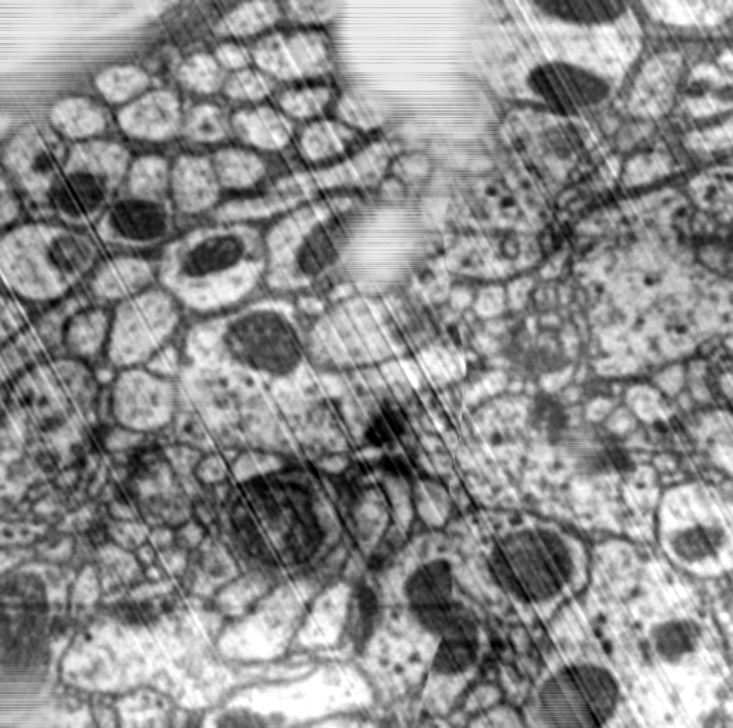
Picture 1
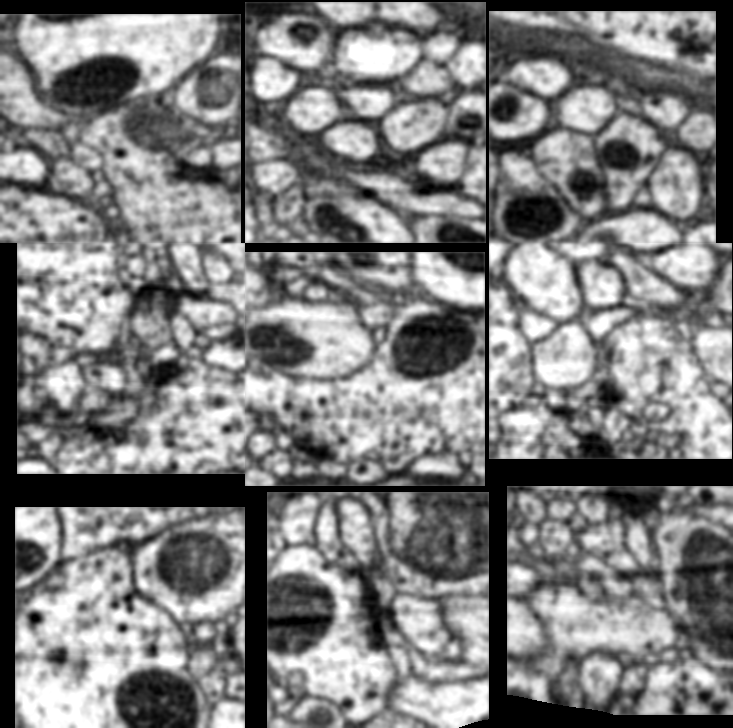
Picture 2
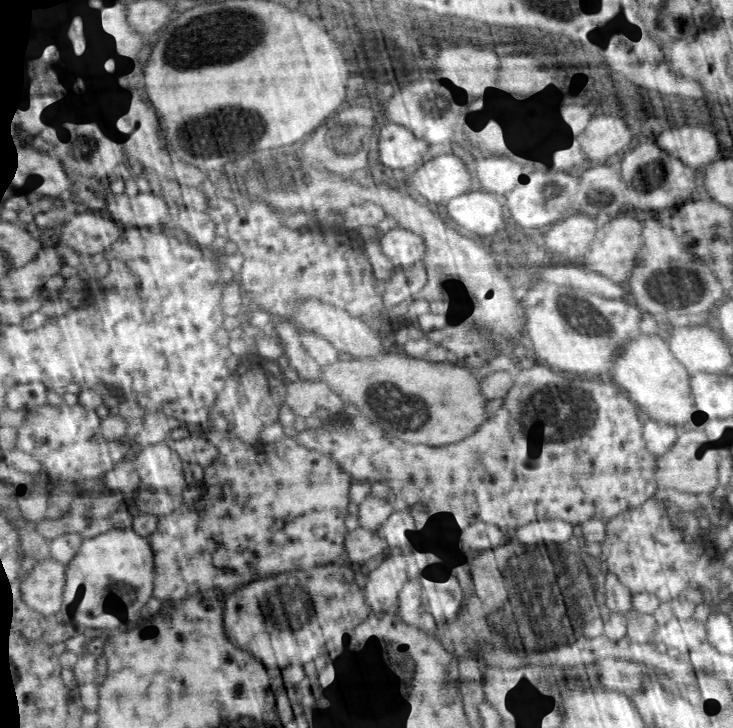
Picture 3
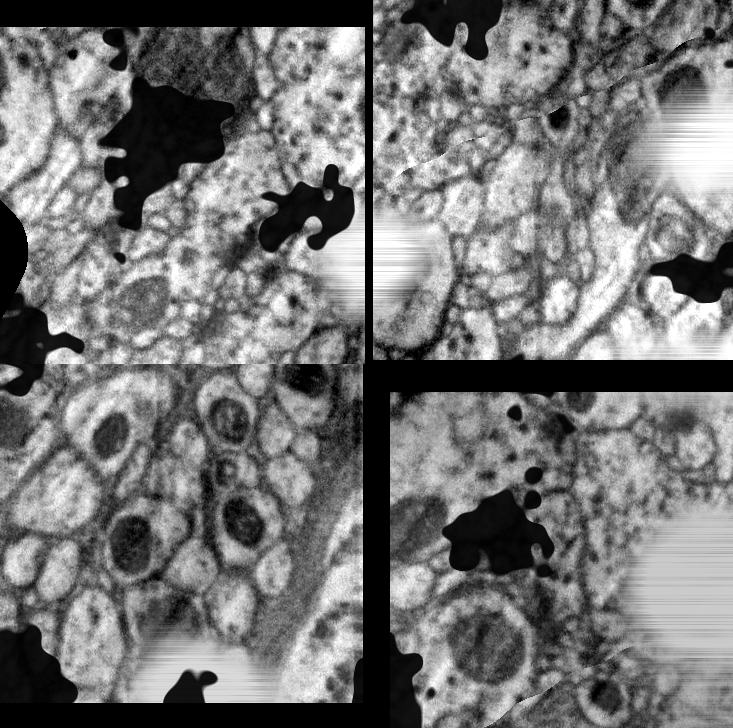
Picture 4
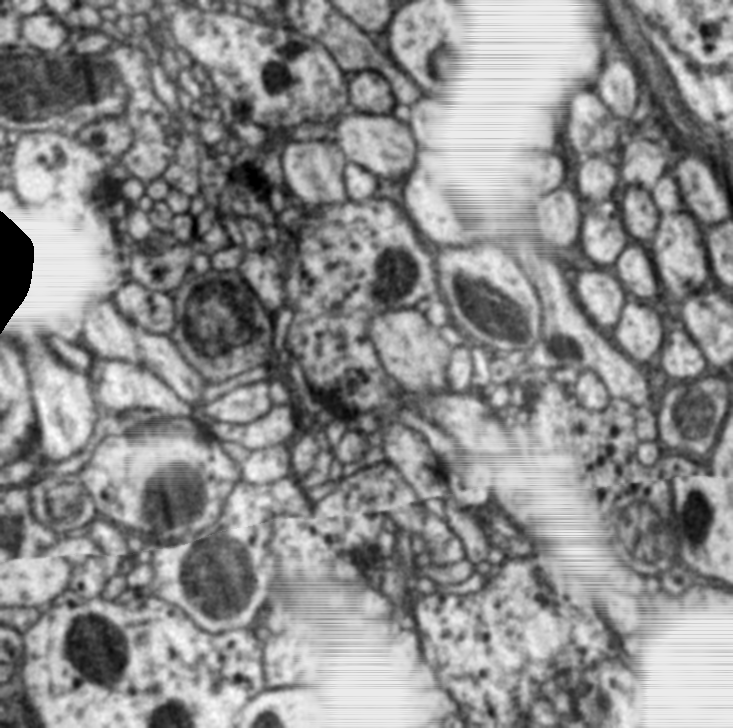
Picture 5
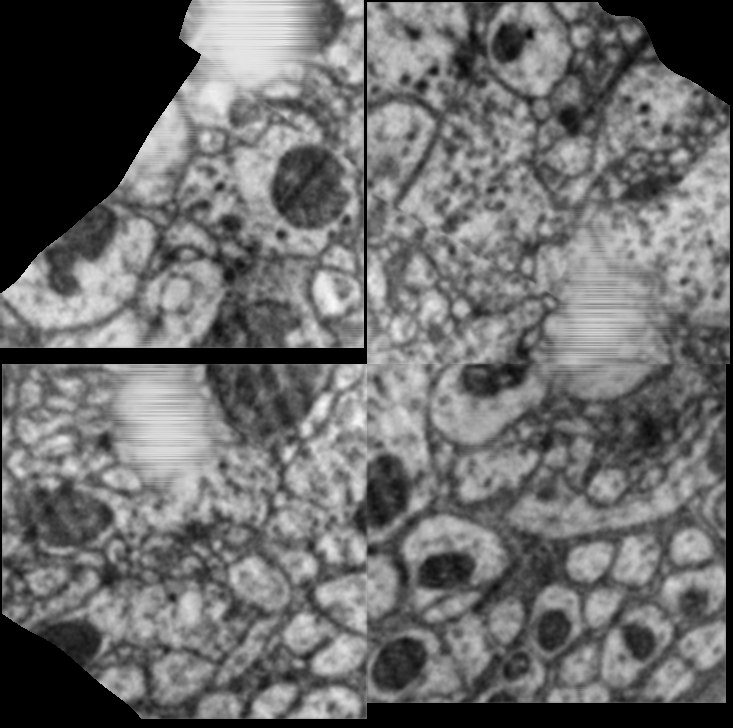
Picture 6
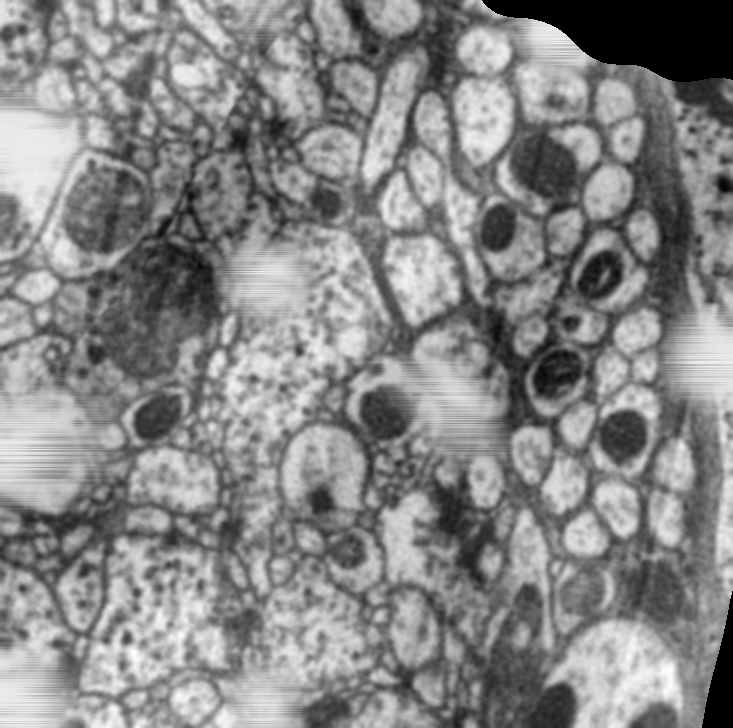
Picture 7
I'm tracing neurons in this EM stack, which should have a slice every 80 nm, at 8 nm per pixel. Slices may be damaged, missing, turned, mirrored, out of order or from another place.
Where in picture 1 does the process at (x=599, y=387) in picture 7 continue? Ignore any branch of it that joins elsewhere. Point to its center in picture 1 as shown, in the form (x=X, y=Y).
(x=248, y=86)

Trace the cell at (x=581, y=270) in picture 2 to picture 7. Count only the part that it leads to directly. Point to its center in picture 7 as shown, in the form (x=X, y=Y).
(x=400, y=210)

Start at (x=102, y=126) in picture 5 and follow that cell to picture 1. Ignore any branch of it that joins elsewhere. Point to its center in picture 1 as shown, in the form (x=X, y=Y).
(x=84, y=594)

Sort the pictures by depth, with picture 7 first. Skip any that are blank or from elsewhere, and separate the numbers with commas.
7, 4, 6, 3, 2, 1, 5

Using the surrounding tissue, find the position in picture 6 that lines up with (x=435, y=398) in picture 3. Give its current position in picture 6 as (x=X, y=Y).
(x=470, y=405)

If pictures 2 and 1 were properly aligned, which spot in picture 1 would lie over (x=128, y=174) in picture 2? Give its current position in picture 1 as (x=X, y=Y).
(x=549, y=175)

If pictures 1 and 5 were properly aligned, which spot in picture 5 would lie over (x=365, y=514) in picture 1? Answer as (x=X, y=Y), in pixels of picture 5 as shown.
(x=247, y=404)

